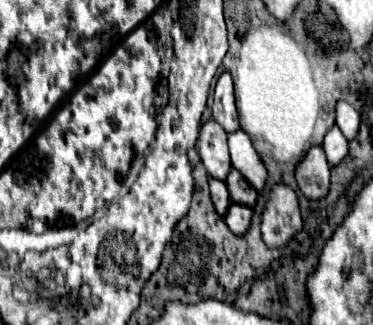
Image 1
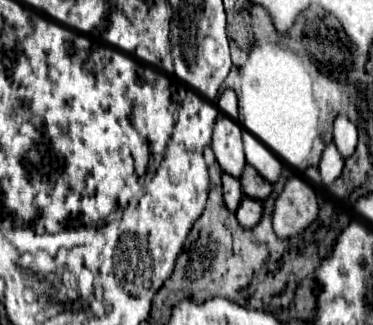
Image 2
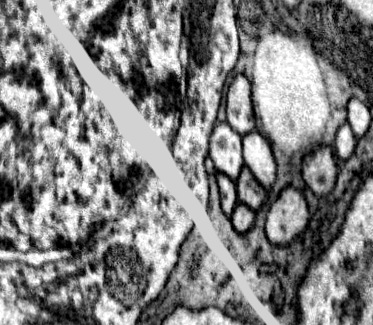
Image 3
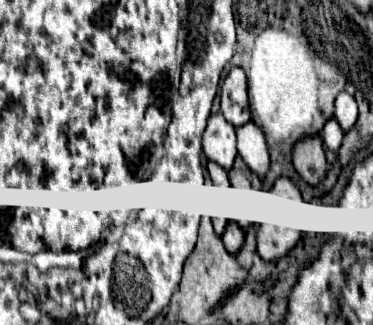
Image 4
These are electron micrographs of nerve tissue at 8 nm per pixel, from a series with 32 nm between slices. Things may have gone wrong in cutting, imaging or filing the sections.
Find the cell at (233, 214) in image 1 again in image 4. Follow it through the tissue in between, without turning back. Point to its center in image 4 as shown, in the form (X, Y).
(233, 238)

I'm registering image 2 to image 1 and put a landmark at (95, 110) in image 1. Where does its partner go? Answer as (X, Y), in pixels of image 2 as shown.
(115, 106)

